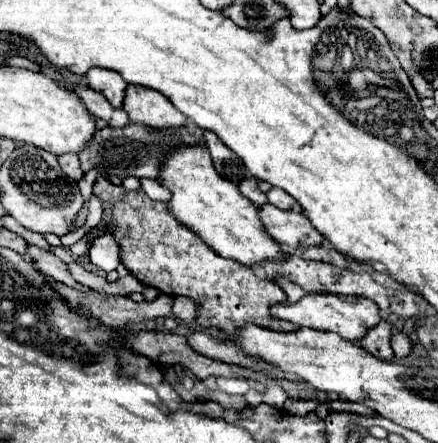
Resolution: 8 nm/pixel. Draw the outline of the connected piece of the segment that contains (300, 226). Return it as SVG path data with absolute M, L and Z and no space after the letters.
M264 203L258 207L258 215L266 233L274 241L290 249L320 245L324 241L324 237L312 227L308 217L302 213L282 211L278 207L272 207L270 203Z

